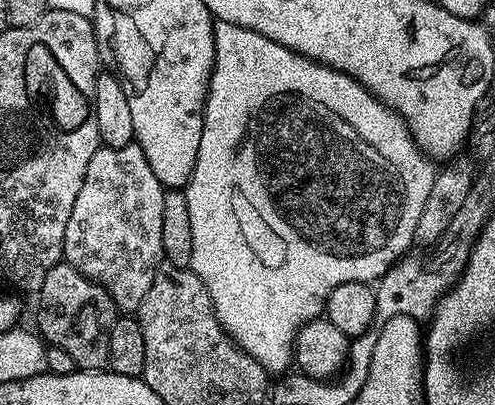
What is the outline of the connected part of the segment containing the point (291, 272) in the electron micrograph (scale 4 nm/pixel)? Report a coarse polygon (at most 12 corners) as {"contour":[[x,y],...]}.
{"contour":[[214,27],[189,268],[267,374],[415,244],[356,79]]}

